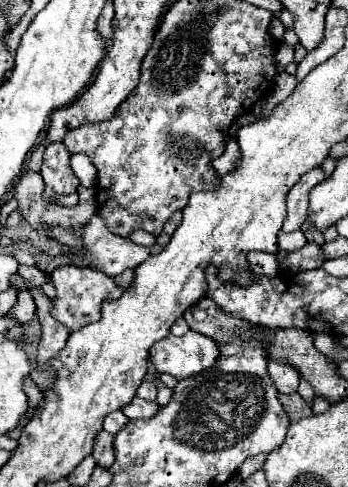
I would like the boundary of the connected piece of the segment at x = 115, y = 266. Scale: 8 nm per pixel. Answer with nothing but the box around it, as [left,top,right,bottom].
[62,214,160,276]

